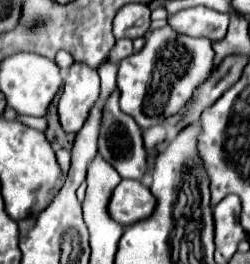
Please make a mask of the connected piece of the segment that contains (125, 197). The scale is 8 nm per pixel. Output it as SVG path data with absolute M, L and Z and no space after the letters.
M121 180L111 192L107 204L109 216L121 226L129 226L141 218L147 218L153 208L155 198L151 196L149 188L145 188L139 180Z

